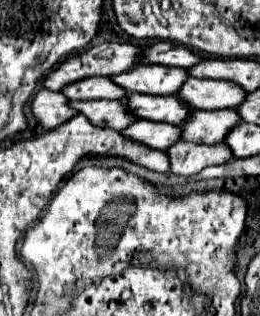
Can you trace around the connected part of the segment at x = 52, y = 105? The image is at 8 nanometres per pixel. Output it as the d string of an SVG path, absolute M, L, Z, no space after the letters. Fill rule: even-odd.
M45 88L35 94L31 102L31 112L45 130L53 130L55 126L77 114L67 106L67 98L61 92L51 92Z

